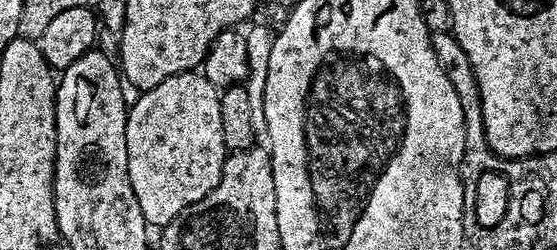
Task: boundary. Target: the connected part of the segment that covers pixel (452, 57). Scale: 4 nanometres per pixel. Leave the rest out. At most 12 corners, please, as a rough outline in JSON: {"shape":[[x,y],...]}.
{"shape":[[452,32],[432,34],[465,117],[460,160],[463,203],[474,207],[476,181],[499,161],[486,143],[481,96],[467,51]]}

